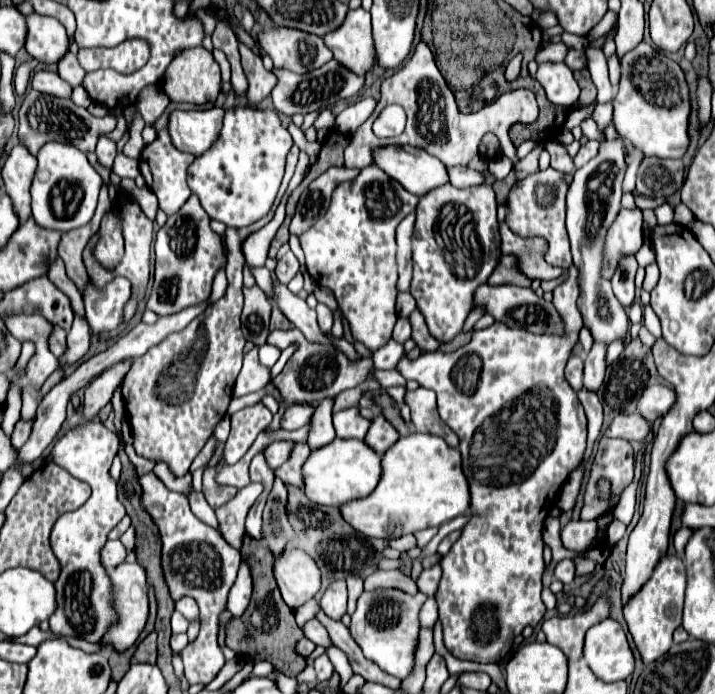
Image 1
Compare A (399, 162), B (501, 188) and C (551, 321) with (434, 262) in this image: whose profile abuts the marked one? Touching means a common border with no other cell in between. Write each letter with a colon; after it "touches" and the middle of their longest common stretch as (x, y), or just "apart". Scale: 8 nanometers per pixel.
A: touches (434, 187)
B: touches (494, 192)
C: touches (475, 292)

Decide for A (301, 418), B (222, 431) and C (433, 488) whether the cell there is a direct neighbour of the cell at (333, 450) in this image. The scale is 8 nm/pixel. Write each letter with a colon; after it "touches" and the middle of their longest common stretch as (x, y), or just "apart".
A: apart
B: apart
C: touches (373, 487)

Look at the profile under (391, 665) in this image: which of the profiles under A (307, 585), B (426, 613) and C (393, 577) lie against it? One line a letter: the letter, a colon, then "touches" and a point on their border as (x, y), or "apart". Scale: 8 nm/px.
A: apart
B: touches (418, 614)
C: touches (392, 588)

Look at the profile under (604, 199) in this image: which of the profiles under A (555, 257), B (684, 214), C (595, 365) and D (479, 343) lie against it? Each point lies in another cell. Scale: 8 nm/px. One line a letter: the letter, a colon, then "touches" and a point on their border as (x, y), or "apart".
A: touches (565, 221)
B: apart
C: touches (601, 341)
D: touches (579, 293)

